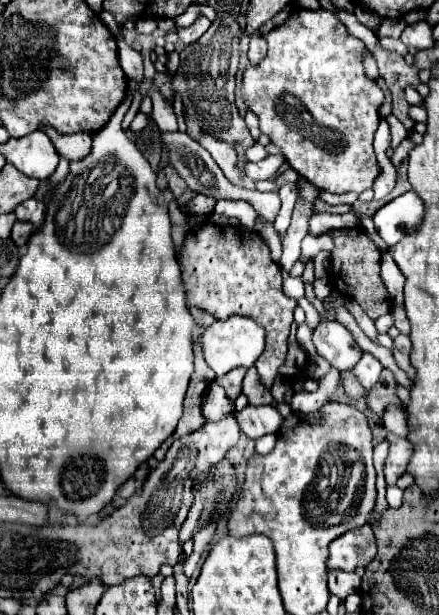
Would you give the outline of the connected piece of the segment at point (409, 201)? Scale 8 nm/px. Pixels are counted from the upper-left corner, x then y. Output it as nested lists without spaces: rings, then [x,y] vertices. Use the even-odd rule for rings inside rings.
[[[413,190],[397,196],[373,214],[375,228],[389,248],[395,246],[405,234],[409,234],[421,220],[423,202]]]

